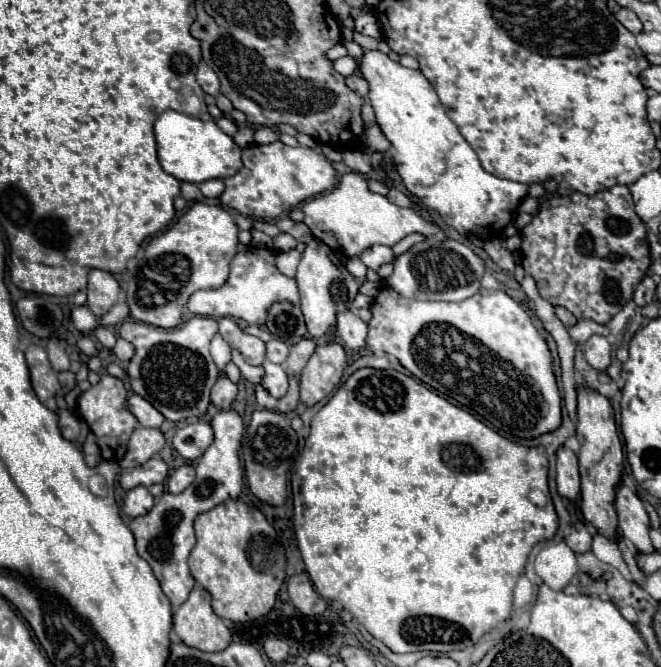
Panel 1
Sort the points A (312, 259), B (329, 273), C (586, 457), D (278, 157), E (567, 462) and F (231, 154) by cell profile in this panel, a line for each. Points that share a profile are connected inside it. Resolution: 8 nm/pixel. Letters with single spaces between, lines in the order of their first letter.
A B
C
D
E
F

